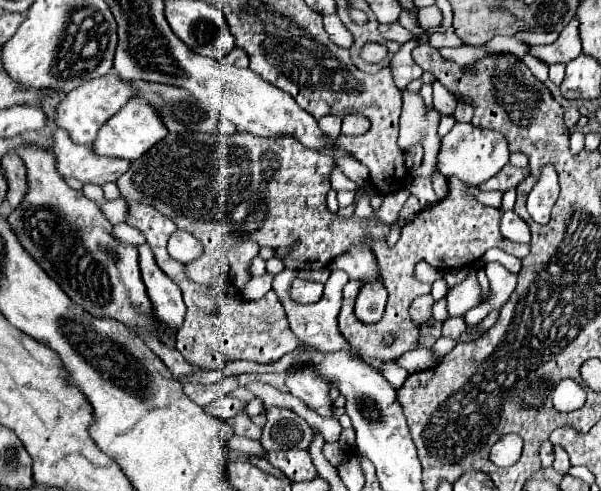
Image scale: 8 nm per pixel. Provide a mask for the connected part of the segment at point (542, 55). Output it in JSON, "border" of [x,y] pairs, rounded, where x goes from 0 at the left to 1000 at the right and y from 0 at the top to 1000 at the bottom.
{"border":[[[953,39],[950,51],[943,51],[930,79],[917,92],[907,92],[907,96],[880,96],[880,108],[910,128],[910,132],[920,132],[920,128],[947,128],[953,124],[963,108],[967,108],[967,92],[963,92],[963,67],[960,67],[960,43]]]}

